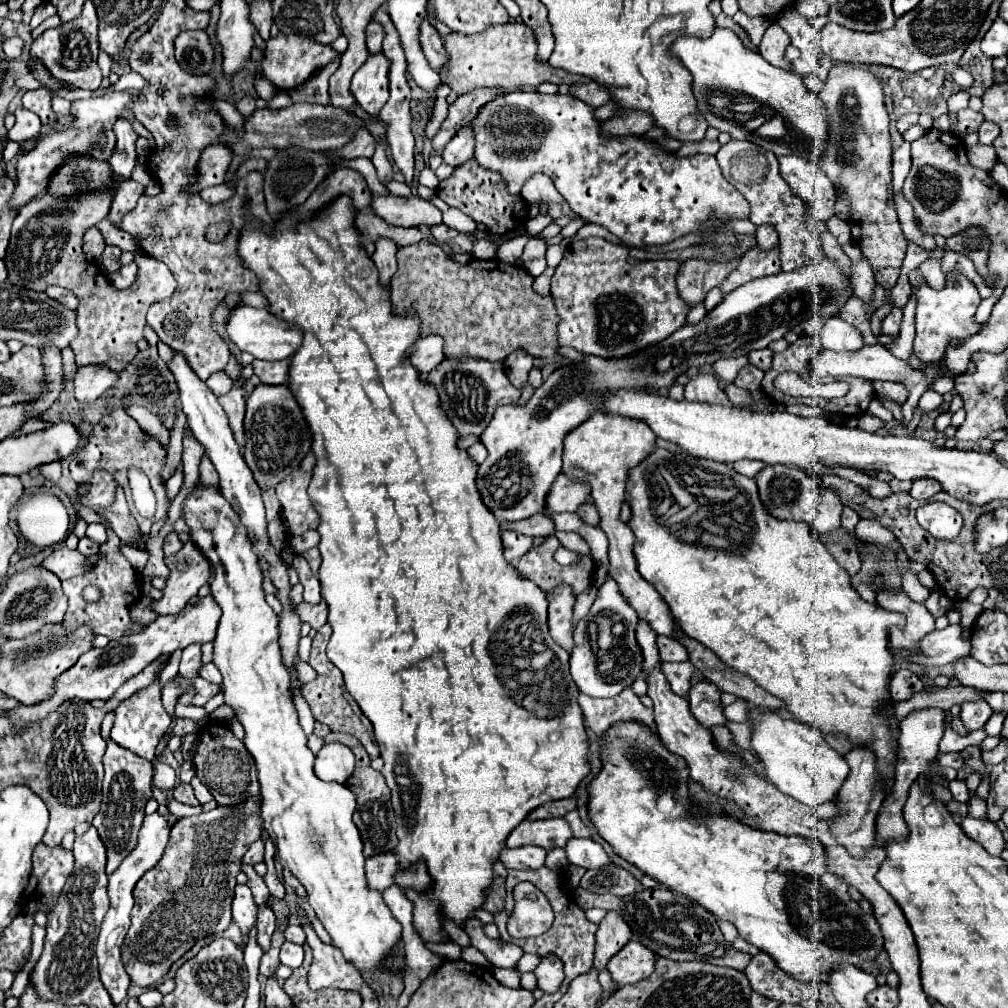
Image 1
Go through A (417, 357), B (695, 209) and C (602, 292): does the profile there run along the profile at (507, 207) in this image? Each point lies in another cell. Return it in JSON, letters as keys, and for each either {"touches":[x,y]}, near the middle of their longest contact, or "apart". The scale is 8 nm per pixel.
{"A":"apart","B":{"touches":[496,171]},"C":"apart"}

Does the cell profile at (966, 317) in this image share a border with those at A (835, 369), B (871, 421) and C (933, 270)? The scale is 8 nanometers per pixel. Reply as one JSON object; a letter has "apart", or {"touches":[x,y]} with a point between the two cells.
{"A":{"touches":[931,366]},"B":"apart","C":{"touches":[930,285]}}

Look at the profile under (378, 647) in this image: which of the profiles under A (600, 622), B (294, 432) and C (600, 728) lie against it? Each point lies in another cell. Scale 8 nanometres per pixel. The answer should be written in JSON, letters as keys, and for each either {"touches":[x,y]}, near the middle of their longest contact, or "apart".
{"A":{"touches":[570,674]},"B":{"touches":[303,414]},"C":{"touches":[581,710]}}

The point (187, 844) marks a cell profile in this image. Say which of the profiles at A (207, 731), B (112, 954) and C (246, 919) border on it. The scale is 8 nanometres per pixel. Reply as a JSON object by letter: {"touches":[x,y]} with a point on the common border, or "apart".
{"A":{"touches":[239,801]},"B":{"touches":[133,905]},"C":{"touches":[231,903]}}

